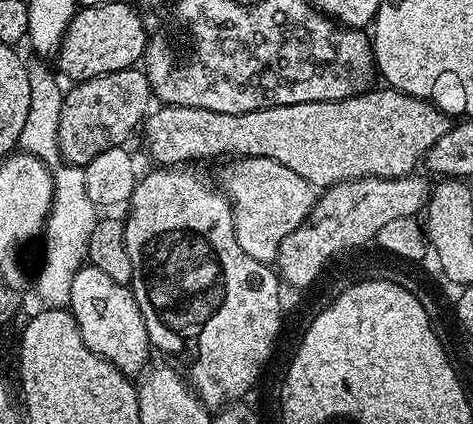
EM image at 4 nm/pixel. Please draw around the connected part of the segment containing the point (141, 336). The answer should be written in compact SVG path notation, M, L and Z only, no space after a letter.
M83 265L72 277L68 310L78 323L84 345L88 345L92 353L107 359L131 377L141 376L147 370L152 344L140 305L136 305L136 297L127 284L112 281L112 277L100 273L100 269Z

